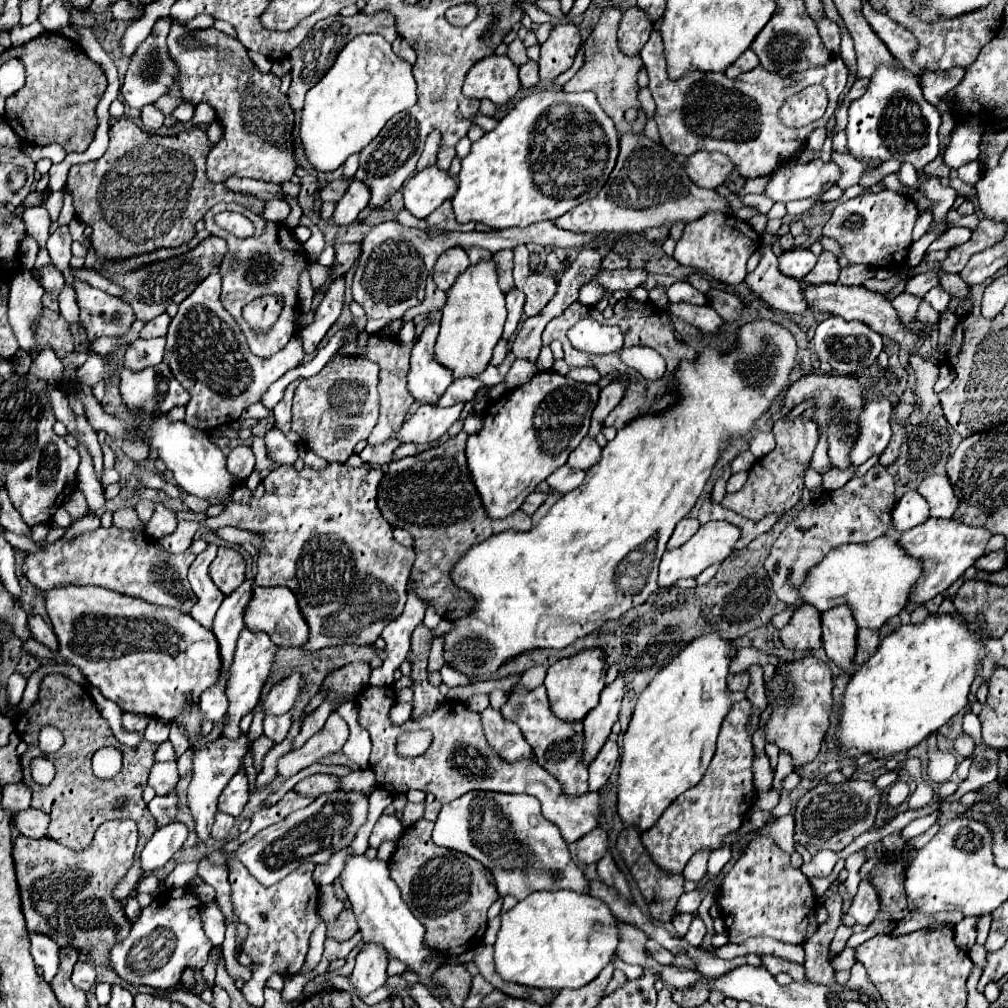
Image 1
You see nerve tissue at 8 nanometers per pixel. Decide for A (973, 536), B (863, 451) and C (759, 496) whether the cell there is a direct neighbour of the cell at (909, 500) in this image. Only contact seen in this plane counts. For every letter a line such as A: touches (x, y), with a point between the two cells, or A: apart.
A: touches (917, 525)
B: apart
C: apart

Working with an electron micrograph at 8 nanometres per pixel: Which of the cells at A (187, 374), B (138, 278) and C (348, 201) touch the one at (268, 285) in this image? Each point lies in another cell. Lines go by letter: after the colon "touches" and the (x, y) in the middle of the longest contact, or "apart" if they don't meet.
A: touches (258, 355)
B: touches (226, 247)
C: apart

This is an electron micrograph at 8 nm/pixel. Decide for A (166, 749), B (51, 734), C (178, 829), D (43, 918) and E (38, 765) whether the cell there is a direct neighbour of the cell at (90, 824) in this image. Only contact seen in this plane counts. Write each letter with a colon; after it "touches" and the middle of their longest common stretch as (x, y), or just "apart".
A: touches (155, 753)
B: touches (38, 739)
C: touches (146, 843)
D: touches (82, 847)
E: touches (31, 772)

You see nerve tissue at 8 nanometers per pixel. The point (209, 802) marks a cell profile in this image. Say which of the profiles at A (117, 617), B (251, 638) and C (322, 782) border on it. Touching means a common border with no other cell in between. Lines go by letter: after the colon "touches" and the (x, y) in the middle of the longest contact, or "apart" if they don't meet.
A: touches (186, 713)
B: touches (229, 737)
C: apart

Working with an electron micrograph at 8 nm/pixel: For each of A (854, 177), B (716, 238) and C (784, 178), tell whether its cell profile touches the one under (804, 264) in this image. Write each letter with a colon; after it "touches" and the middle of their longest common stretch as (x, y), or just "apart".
A: apart
B: apart
C: apart

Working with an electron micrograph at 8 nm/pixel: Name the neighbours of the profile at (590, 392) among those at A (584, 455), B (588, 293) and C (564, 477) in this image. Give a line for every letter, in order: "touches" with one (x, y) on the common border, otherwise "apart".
A: touches (573, 448)
B: apart
C: touches (553, 471)

